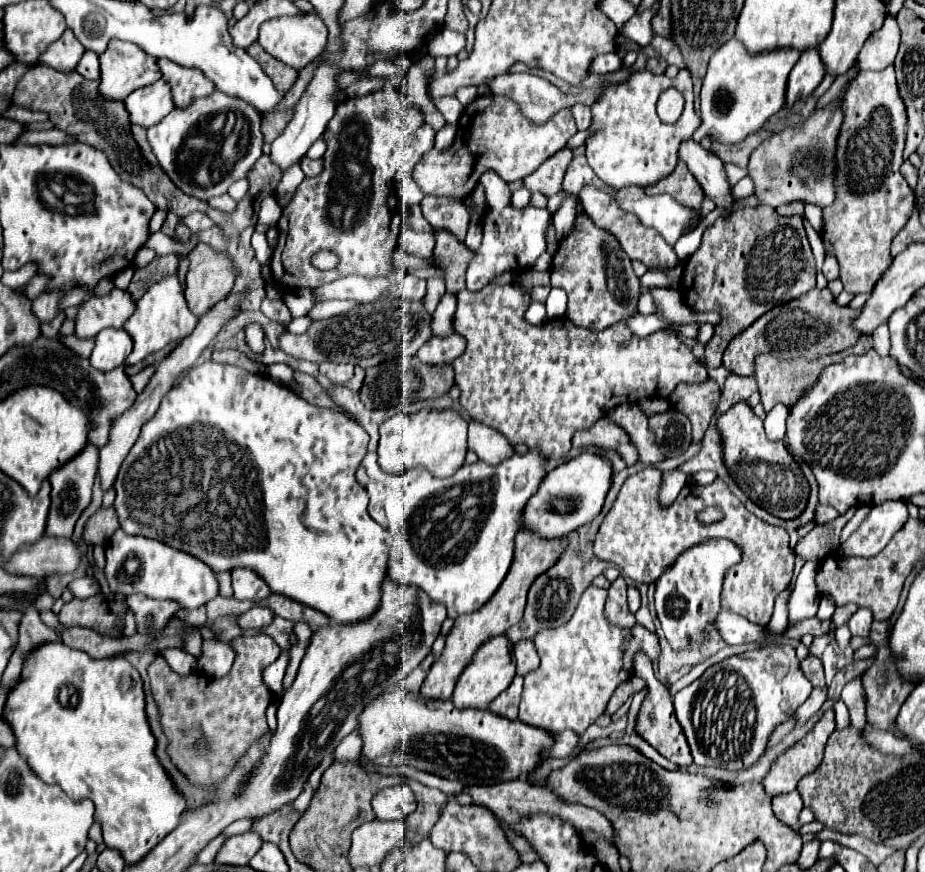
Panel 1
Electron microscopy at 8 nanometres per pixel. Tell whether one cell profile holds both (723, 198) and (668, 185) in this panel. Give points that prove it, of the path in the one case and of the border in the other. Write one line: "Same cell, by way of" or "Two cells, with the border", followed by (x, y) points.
Two cells, with the border (680, 159), (685, 162), (693, 176), (697, 179), (697, 182), (699, 182), (704, 190), (704, 195)

